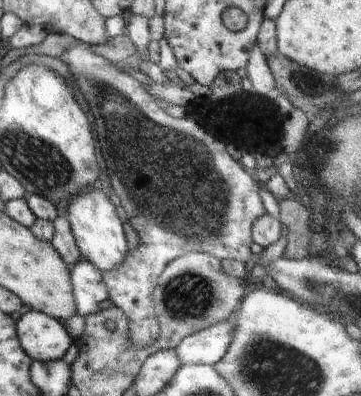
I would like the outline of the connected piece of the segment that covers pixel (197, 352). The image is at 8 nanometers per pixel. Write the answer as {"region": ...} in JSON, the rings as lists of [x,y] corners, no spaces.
{"region":[[[233,314],[228,320],[190,334],[175,347],[181,365],[204,364],[213,366],[226,353],[235,322]]]}

